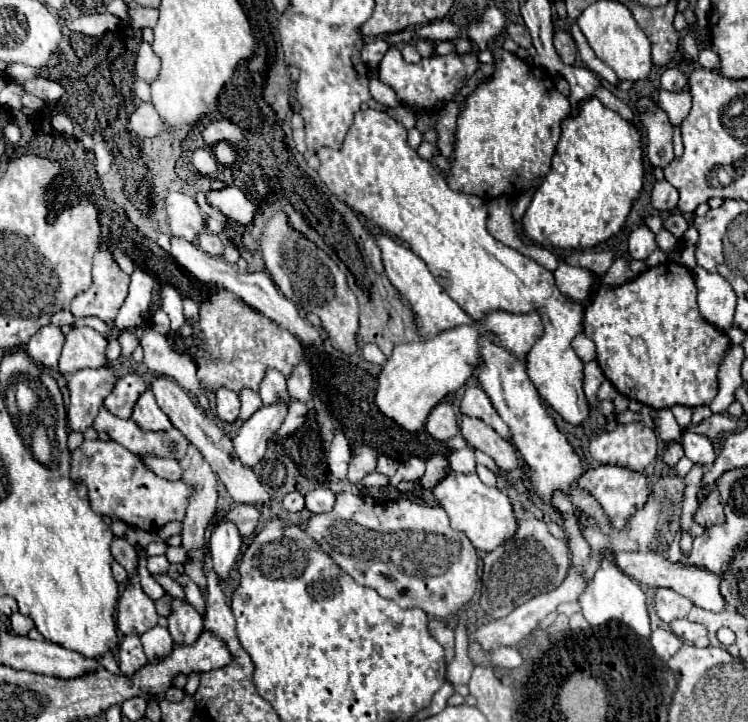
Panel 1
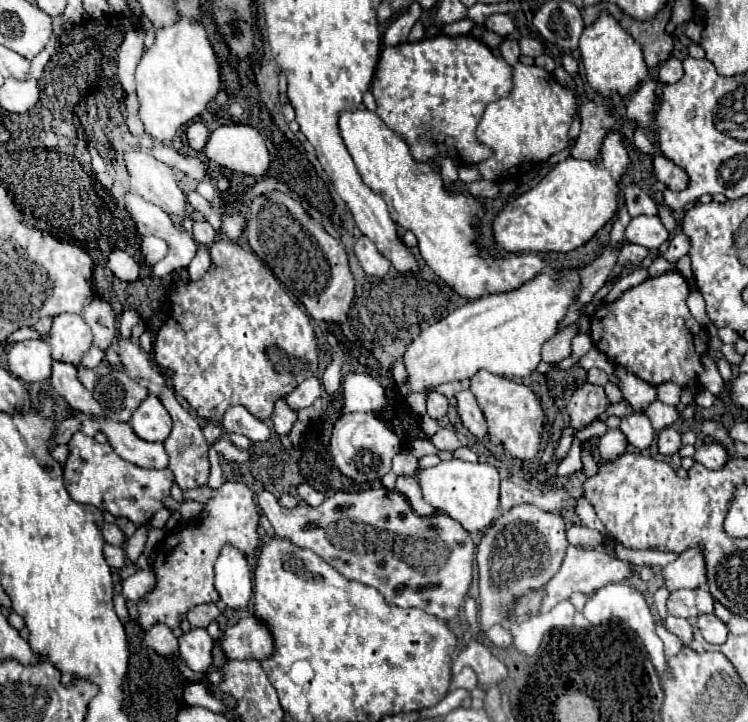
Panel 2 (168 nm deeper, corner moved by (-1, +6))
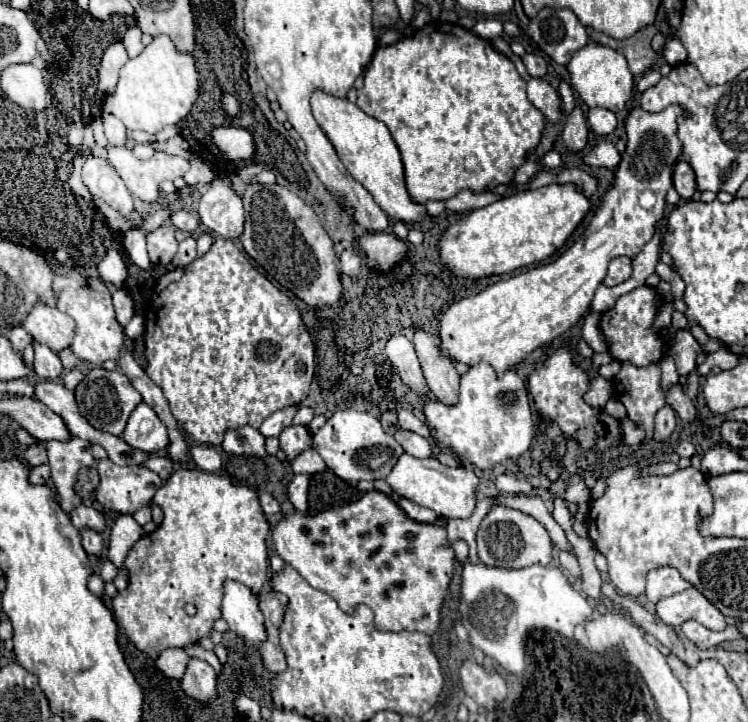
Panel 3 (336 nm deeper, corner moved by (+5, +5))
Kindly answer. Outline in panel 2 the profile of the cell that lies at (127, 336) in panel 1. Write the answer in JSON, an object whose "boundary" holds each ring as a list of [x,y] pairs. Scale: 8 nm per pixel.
{"boundary":[[[135,310],[123,311],[120,317],[120,334],[129,337],[132,328],[142,322],[141,316]]]}

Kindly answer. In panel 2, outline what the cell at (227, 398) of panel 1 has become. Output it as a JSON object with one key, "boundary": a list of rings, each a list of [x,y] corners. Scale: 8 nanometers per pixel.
{"boundary":[[[233,405],[233,407],[227,409],[227,413],[223,417],[223,429],[225,429],[225,433],[245,435],[247,439],[251,439],[255,443],[267,441],[271,437],[269,425],[265,421],[259,421],[257,417],[253,417],[241,405]]]}

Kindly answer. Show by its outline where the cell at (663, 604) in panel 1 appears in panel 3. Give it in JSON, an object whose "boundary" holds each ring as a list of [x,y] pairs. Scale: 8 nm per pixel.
{"boundary":[[[689,588],[685,592],[659,600],[657,616],[665,624],[675,626],[675,628],[691,618],[711,630],[723,630],[727,626],[725,616],[697,588]]]}

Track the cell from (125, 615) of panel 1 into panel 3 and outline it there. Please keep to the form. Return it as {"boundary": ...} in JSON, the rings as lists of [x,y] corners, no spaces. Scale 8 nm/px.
{"boundary":[[[163,648],[155,660],[155,666],[169,678],[181,680],[187,660],[189,660],[189,656],[185,654],[183,648]]]}

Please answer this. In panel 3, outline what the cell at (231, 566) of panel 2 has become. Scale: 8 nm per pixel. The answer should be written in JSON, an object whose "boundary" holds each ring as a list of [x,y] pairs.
{"boundary":[[[223,582],[221,612],[229,628],[235,630],[247,646],[255,646],[257,642],[265,640],[263,614],[257,608],[257,596],[241,582]]]}

